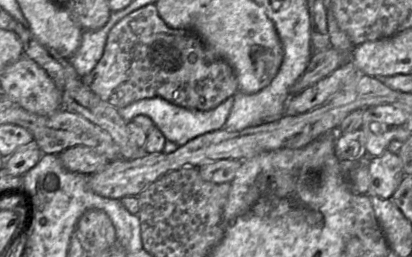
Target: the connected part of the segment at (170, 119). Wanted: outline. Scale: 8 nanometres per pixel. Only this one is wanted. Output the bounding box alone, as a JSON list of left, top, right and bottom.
[118,96,234,146]

